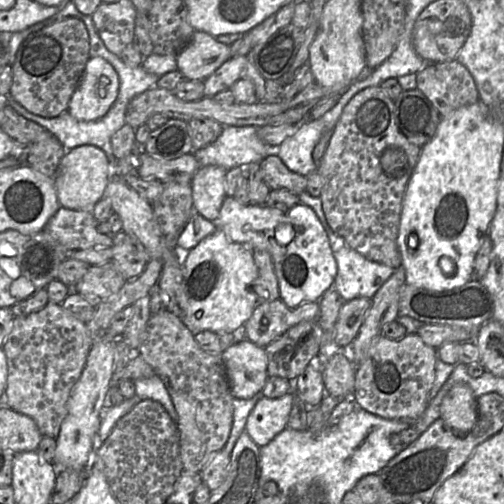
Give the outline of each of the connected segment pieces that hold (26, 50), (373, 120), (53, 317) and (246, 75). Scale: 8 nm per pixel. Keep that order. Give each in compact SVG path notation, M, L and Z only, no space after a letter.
M67 17L31 33L21 43L13 70L10 97L29 112L54 118L67 111L90 58L89 35L83 21Z
M371 86L355 94L344 107L318 166L322 177L320 198L331 229L367 259L393 269L402 265L396 244L402 200L420 152L421 148L409 142L399 129L395 101L380 86Z
M49 301L39 311L14 317L11 332L2 347L7 358L8 375L1 401L14 411L31 417L43 437L57 438L67 414L67 401L82 374L92 343L86 323L65 311L61 304Z
M246 55L231 57L204 79L204 95L205 97L213 97L221 91L230 90L231 86L239 79L251 81L255 87L257 100L264 99L266 80Z

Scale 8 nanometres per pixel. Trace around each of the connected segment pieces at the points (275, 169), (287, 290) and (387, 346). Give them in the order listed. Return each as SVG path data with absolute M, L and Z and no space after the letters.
M276 154L267 156L260 170L270 190L287 189L298 196L306 191L307 177L291 171Z
M226 196L219 217L213 221L232 241L249 248L267 251L272 259L279 285L280 299L291 308L319 302L321 296L334 284L337 264L328 236L315 211L297 203L288 211L265 204L242 204L233 196Z
M417 333L406 334L398 340L381 335L372 345L366 358L356 367L352 399L357 407L381 418L414 422L428 406L428 395L435 380L436 359L437 349L426 345Z

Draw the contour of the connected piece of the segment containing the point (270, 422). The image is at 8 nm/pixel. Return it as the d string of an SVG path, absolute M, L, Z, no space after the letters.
M293 392L278 398L261 397L250 411L245 431L259 446L266 445L287 427L293 403Z

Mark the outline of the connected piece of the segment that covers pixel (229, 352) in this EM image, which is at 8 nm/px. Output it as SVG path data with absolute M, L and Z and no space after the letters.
M243 339L227 347L221 355L234 398L249 399L261 392L268 377L263 347Z

